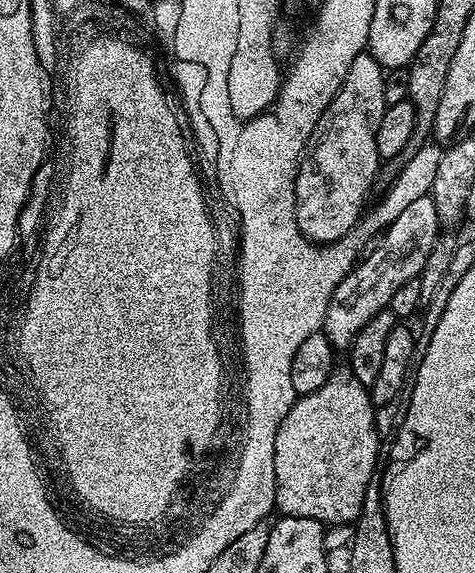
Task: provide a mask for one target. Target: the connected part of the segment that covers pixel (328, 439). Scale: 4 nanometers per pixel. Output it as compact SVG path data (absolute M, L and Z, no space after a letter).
M347 367L337 368L322 389L297 398L274 443L275 510L281 516L310 517L325 525L355 522L378 463L375 414L371 392Z

